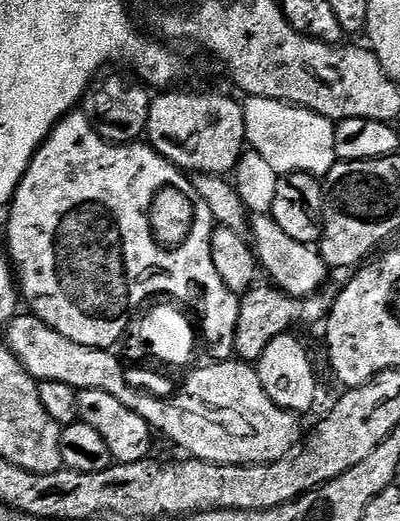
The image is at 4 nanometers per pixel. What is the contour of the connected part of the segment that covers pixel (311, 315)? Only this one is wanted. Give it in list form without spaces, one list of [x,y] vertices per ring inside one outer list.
[[[254,286],[240,297],[239,322],[235,326],[235,346],[233,347],[236,359],[242,362],[256,362],[275,342],[275,338],[286,335],[296,324],[317,324],[328,317],[333,308],[334,293],[329,290],[317,292],[314,296],[307,296],[304,300],[296,300],[276,286],[261,288]]]

